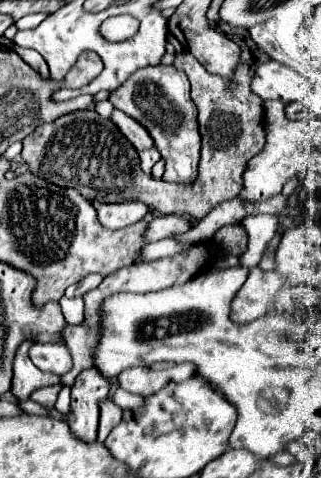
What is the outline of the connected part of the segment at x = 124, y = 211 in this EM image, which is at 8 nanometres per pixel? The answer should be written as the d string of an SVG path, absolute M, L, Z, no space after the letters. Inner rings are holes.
M139 201L113 203L113 205L99 205L97 217L105 229L121 229L121 227L129 227L137 223L139 219L143 219L147 211L149 209Z

